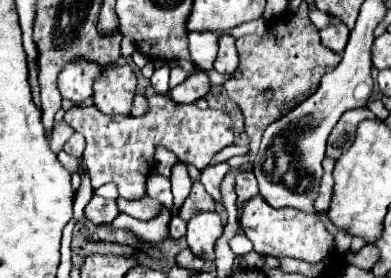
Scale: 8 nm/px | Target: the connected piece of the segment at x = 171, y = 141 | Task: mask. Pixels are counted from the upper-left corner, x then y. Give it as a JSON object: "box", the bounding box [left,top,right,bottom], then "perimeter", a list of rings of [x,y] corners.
{"box":[65,104,233,200],"perimeter":[[[175,104],[175,114],[171,118],[143,118],[143,122],[137,122],[133,116],[107,116],[97,110],[97,106],[73,106],[65,112],[65,122],[79,134],[85,136],[85,152],[83,152],[83,166],[89,172],[91,186],[99,188],[103,184],[117,184],[119,196],[127,200],[139,200],[145,196],[145,180],[153,172],[153,162],[155,162],[155,148],[163,146],[171,150],[181,162],[193,164],[199,170],[203,170],[211,156],[219,152],[221,148],[229,146],[233,142],[233,122],[231,118],[221,112],[221,110],[199,110],[195,104]]]}

